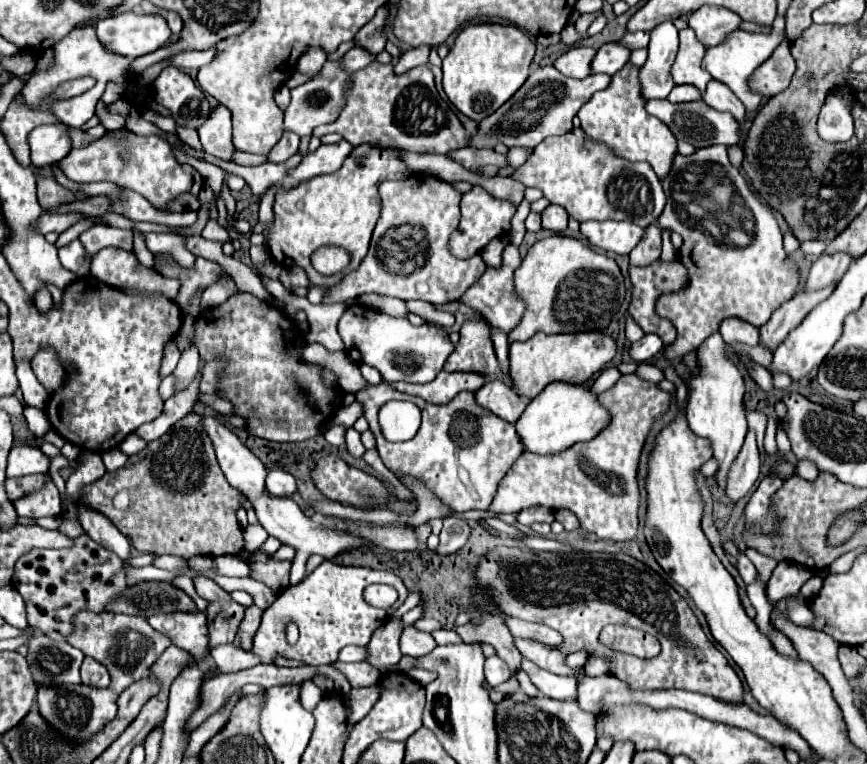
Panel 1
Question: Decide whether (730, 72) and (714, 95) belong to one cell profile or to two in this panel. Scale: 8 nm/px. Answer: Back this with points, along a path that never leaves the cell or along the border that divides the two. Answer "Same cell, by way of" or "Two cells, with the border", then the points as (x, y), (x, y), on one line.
Two cells, with the border (713, 78), (728, 85), (736, 94), (736, 97), (744, 104), (747, 114)

